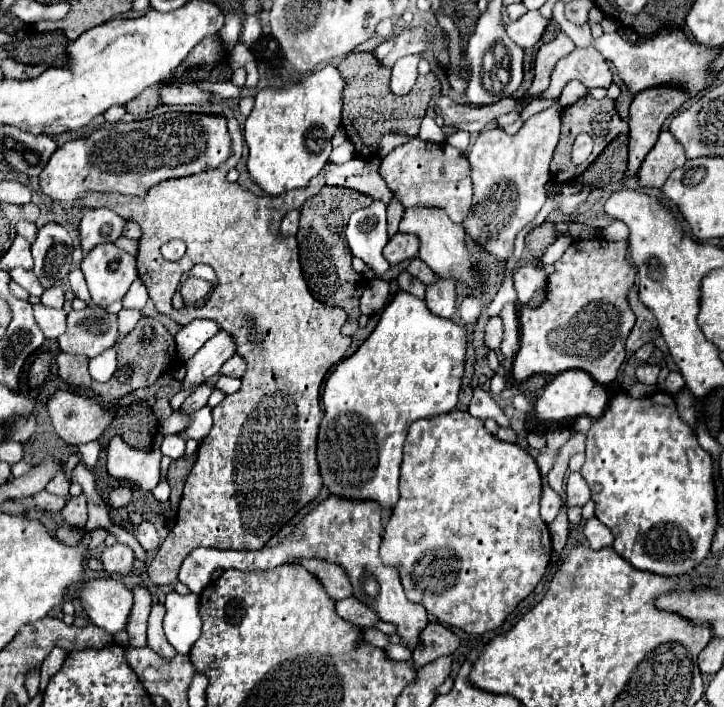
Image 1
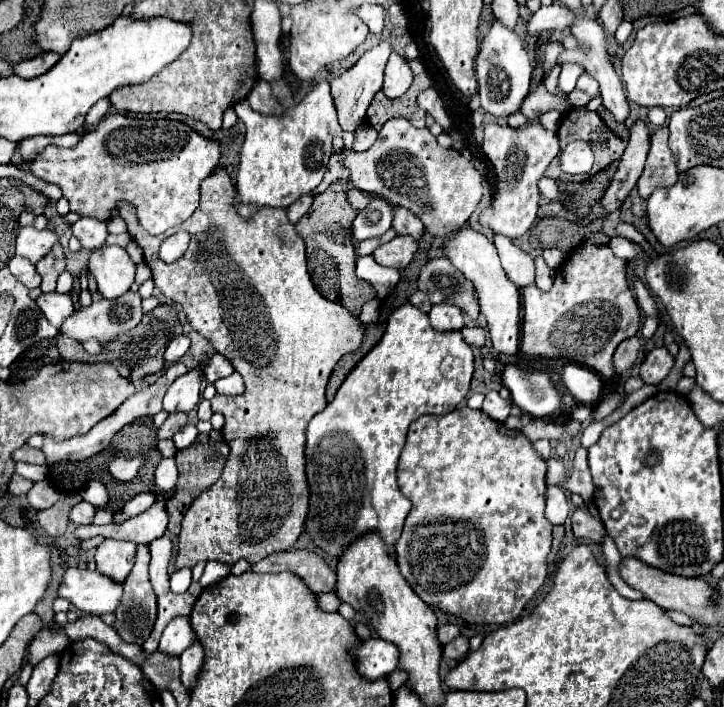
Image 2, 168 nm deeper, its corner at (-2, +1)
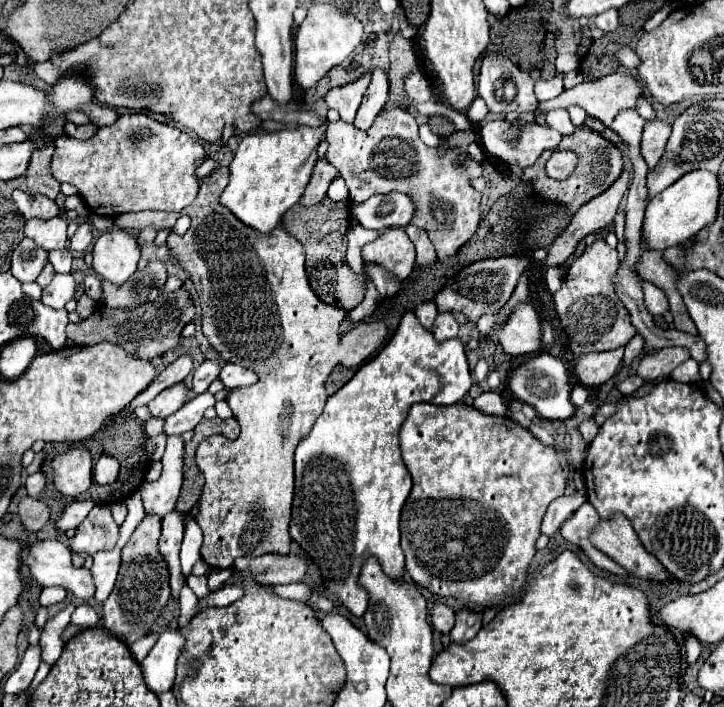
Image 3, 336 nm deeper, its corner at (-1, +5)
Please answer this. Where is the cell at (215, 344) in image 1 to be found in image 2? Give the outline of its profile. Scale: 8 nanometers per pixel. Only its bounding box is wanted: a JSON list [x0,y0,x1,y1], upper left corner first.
[164,353,212,413]

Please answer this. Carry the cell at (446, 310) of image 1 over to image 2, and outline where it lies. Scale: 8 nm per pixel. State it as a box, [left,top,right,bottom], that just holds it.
[428,303,464,331]

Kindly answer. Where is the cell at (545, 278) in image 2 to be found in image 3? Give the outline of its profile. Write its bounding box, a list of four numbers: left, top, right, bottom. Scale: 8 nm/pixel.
[545,267,563,293]

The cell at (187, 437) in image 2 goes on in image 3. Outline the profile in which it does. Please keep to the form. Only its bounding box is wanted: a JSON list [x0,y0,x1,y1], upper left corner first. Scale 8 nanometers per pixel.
[163,391,215,435]

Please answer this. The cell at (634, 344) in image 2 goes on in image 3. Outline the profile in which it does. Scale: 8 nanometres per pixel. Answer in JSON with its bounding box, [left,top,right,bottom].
[575,347,623,387]

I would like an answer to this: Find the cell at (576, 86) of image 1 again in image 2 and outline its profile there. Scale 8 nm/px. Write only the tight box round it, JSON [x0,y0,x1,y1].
[558,65,576,93]

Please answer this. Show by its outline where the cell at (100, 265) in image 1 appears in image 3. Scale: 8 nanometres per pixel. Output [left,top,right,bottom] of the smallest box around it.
[93,227,141,285]

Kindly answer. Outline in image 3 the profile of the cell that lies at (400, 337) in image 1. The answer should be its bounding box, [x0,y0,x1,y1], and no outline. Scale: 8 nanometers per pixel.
[289,313,471,617]

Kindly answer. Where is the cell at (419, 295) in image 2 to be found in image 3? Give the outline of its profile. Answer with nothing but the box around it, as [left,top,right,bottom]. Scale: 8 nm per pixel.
[415,301,437,331]

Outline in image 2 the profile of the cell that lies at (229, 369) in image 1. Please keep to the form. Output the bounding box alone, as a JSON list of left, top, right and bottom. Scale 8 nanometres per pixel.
[204,353,234,383]

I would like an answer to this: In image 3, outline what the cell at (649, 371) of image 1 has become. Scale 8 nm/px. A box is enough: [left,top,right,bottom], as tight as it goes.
[637,347,691,379]

